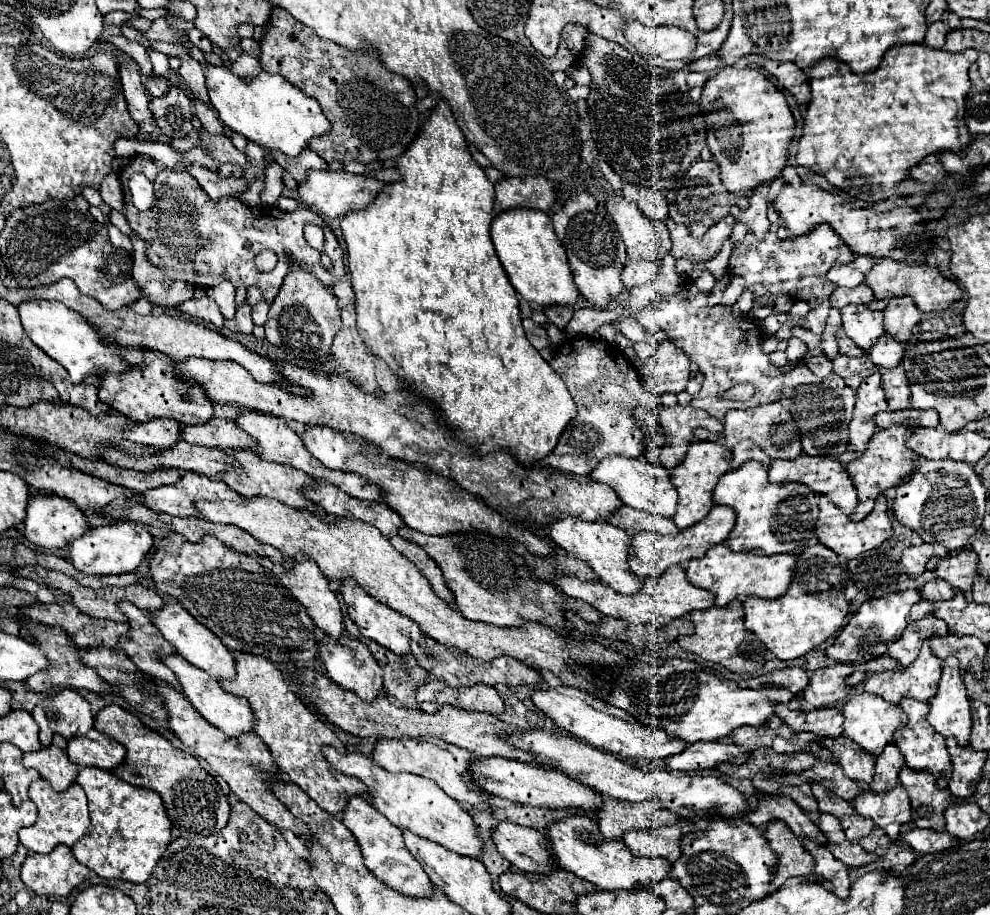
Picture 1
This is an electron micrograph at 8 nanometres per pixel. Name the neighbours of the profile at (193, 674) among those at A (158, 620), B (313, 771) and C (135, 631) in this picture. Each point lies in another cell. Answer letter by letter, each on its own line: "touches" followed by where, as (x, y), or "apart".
A: touches (196, 665)
B: touches (243, 697)
C: touches (171, 669)

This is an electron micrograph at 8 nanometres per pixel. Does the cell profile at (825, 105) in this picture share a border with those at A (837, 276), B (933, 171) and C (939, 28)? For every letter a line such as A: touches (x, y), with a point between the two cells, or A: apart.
A: apart
B: touches (919, 162)
C: touches (931, 46)

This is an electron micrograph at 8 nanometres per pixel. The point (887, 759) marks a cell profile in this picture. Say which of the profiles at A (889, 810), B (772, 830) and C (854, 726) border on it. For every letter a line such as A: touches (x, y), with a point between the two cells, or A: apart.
A: touches (882, 790)
B: apart
C: touches (883, 746)

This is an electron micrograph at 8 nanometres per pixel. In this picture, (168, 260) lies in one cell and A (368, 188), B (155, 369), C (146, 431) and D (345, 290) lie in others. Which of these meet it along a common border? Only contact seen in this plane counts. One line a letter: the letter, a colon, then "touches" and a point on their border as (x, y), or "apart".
A: touches (314, 210)
B: apart
C: apart
D: touches (337, 278)

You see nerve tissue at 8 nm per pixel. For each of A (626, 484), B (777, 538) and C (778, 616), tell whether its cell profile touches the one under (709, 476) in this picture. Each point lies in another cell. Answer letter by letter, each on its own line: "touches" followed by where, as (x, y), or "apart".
A: touches (676, 492)
B: touches (715, 485)
C: apart

